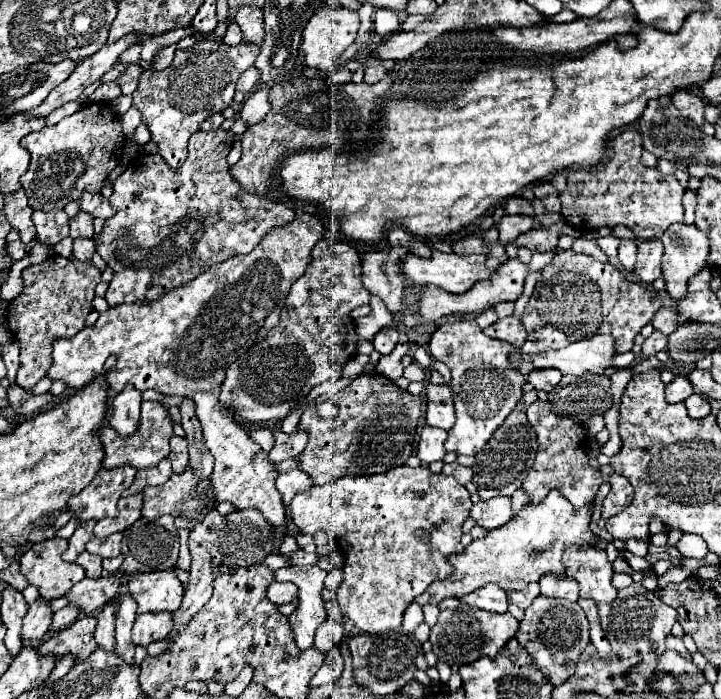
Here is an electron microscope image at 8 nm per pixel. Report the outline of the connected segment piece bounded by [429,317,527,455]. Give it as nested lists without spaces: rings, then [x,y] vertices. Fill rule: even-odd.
[[[469,317],[441,325],[431,337],[429,351],[437,361],[443,361],[453,375],[451,393],[457,423],[447,435],[445,449],[455,451],[457,455],[475,455],[515,409],[523,395],[523,383],[527,379],[511,367],[509,355],[513,353],[513,347],[509,347],[509,343],[501,343],[499,339],[489,339],[477,327],[475,319]]]

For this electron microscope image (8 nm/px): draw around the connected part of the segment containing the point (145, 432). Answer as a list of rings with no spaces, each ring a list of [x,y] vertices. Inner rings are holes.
[[[143,401],[141,423],[133,435],[129,435],[129,437],[115,435],[115,429],[105,425],[99,431],[99,437],[101,437],[103,447],[105,447],[103,469],[113,469],[113,467],[123,467],[123,465],[143,469],[143,467],[157,465],[159,461],[163,461],[169,455],[169,439],[173,437],[173,423],[171,423],[167,409],[159,401]]]

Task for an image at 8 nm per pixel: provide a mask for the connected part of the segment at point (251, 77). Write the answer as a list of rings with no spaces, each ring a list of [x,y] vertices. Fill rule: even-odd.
[[[249,67],[245,73],[241,73],[241,77],[237,79],[237,91],[241,91],[241,93],[251,93],[253,91],[253,87],[255,87],[255,83],[259,81],[259,71],[255,69],[255,67]]]

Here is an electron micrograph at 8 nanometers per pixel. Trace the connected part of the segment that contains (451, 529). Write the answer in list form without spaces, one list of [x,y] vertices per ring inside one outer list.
[[[407,465],[391,469],[379,475],[345,475],[327,485],[313,485],[305,493],[297,493],[291,501],[293,523],[301,533],[325,531],[327,537],[345,553],[347,567],[343,569],[343,583],[337,591],[341,613],[351,619],[359,631],[399,631],[405,609],[423,595],[425,589],[439,579],[447,579],[455,573],[449,563],[449,555],[463,553],[461,525],[469,517],[473,507],[469,491],[453,477],[443,473],[435,475],[425,467],[411,469]]]

